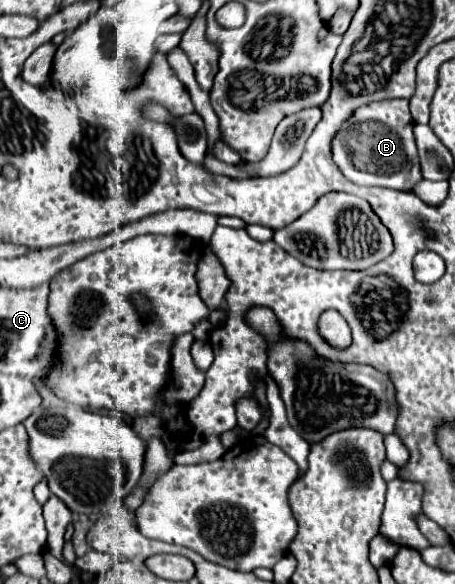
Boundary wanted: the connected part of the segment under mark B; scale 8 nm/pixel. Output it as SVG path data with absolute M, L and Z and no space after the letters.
M380 100L360 106L332 138L332 160L354 184L412 190L422 180L408 100Z

